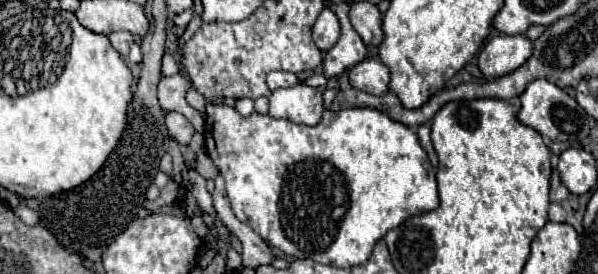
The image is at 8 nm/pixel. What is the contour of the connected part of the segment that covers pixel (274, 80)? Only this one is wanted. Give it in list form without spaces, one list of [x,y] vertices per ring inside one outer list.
[[[269,72],[267,74],[267,86],[269,90],[277,90],[277,88],[289,88],[295,86],[299,80],[293,72]]]

